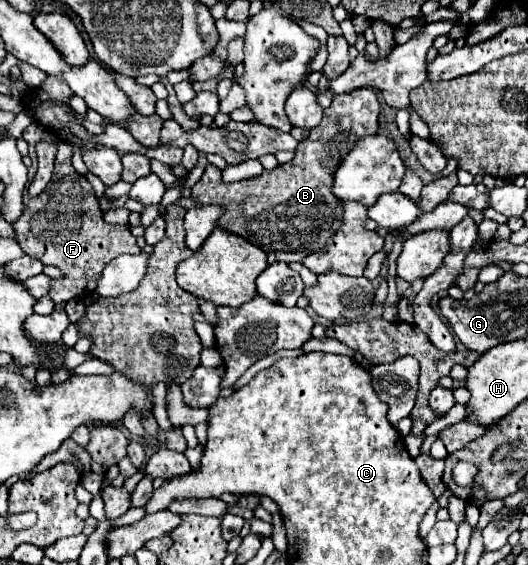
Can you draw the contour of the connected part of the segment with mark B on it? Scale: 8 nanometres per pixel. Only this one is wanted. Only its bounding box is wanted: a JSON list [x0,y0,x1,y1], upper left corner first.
[192,87,380,263]

